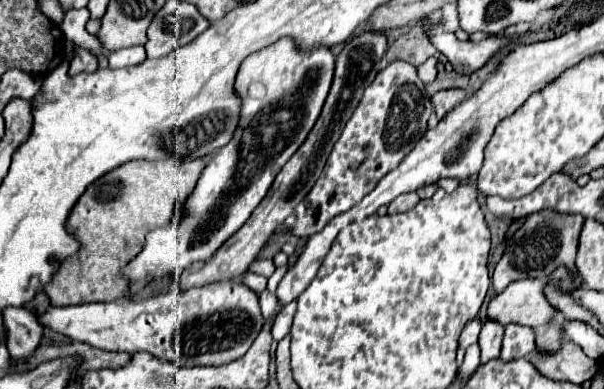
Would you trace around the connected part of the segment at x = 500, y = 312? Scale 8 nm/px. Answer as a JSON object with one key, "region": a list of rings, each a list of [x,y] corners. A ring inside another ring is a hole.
{"region":[[[516,280],[508,284],[504,292],[496,294],[488,302],[486,320],[506,324],[520,324],[520,326],[546,326],[554,316],[556,310],[548,304],[542,294],[544,280]]]}

